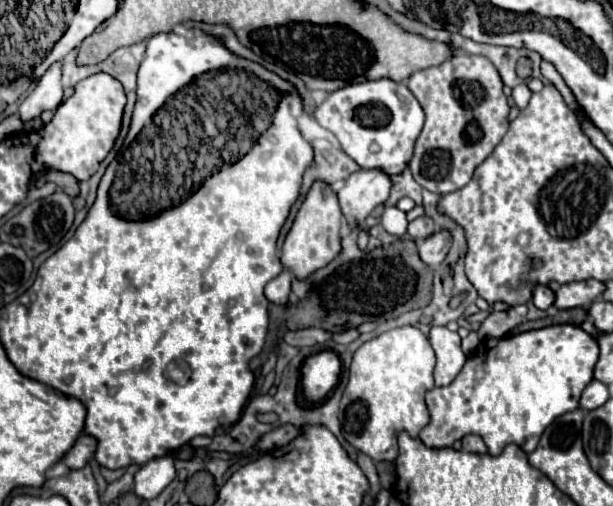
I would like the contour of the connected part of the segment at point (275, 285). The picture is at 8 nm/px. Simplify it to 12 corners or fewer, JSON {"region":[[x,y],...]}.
{"region":[[283,270],[265,286],[267,300],[287,304],[291,272]]}

